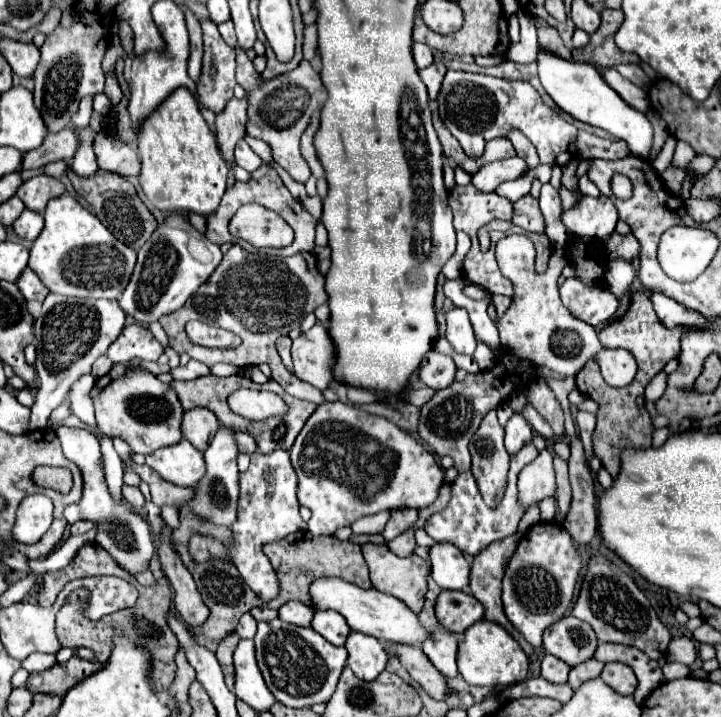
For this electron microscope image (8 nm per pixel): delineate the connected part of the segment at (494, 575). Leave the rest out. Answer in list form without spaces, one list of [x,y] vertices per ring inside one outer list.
[[[513,534],[507,536],[505,540],[489,544],[489,548],[483,548],[471,564],[471,578],[469,578],[471,594],[485,608],[485,620],[497,622],[505,630],[513,626],[507,620],[501,606],[501,580],[509,564],[509,558],[517,550],[517,544],[519,544],[519,534]]]

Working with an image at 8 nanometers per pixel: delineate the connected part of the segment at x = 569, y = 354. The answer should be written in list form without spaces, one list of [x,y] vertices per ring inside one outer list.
[[[511,234],[497,242],[495,248],[499,270],[513,282],[513,302],[497,322],[501,346],[511,354],[545,366],[561,376],[575,376],[587,360],[598,362],[600,372],[611,386],[627,386],[635,372],[637,362],[633,354],[622,348],[604,348],[593,326],[577,320],[559,298],[559,276],[567,264],[567,250],[555,250],[543,274],[535,272],[535,248],[527,236]]]

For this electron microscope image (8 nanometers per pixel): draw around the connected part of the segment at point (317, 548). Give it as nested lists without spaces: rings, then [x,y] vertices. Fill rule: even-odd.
[[[297,532],[279,542],[265,544],[263,552],[272,566],[275,566],[277,577],[281,582],[277,600],[266,604],[271,609],[278,610],[289,600],[303,600],[303,604],[309,604],[309,608],[313,608],[309,586],[313,584],[313,580],[317,580],[317,576],[337,576],[337,578],[349,580],[351,584],[357,584],[359,588],[373,586],[369,580],[369,568],[361,554],[361,546],[349,540],[337,540],[335,536],[313,536],[311,540],[305,536],[305,532]]]

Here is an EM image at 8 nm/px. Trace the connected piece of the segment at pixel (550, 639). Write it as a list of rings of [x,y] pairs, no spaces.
[[[565,616],[545,630],[543,648],[569,666],[577,666],[593,658],[597,650],[597,636],[587,622],[577,620],[575,616]]]

